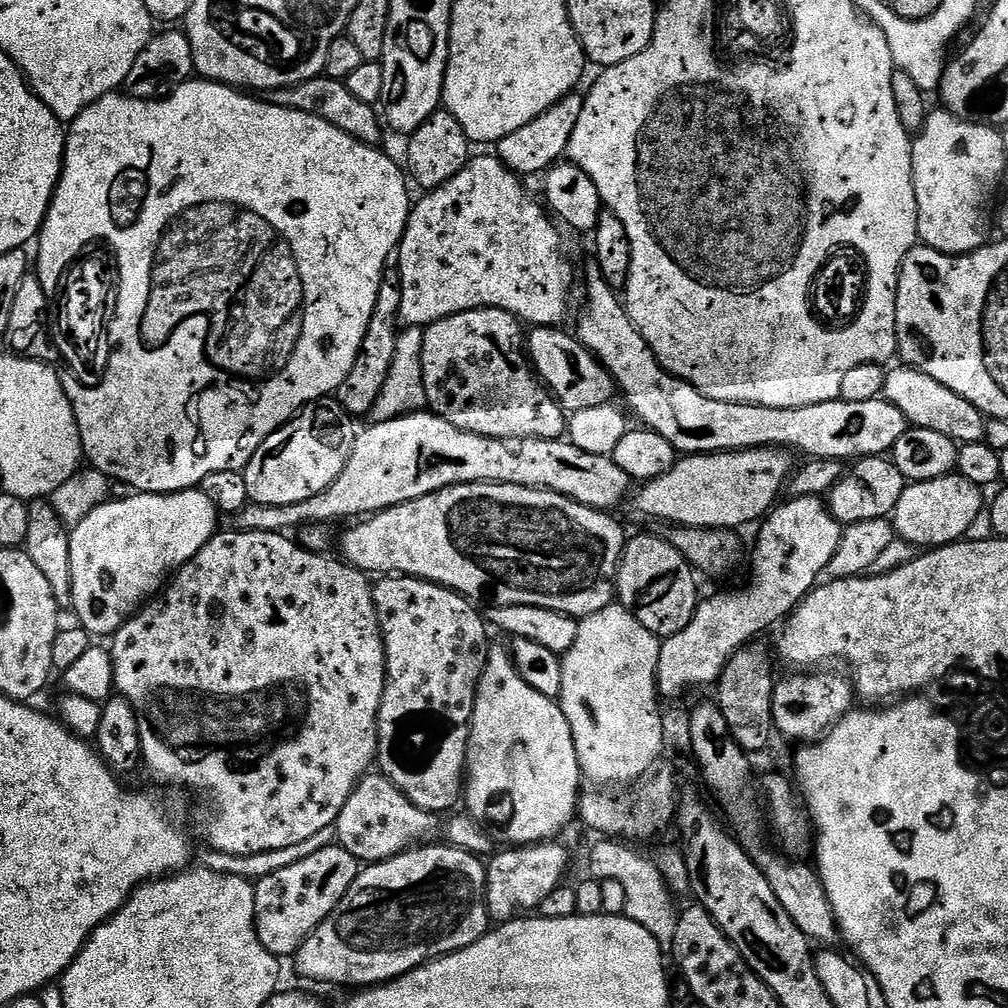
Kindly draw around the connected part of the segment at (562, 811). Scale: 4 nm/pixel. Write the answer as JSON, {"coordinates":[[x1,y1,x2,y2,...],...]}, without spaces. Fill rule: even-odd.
{"coordinates":[[496,646,489,647,488,666,486,675,482,677,478,685,478,699,472,719,470,729,472,728,472,740,470,739,470,788,472,784,472,809,470,815,473,820,479,822,485,829,494,833,497,841,505,840,508,846,523,846,526,844,543,844,551,841,568,824,568,820,575,821,578,816,578,787,576,788,576,776,578,780,578,765,576,763,576,751,574,750,574,738,568,731,568,723,564,717,564,712,560,709,559,703,555,699,546,698,534,690,518,674,514,674,514,665,512,657,507,651,504,652]]}

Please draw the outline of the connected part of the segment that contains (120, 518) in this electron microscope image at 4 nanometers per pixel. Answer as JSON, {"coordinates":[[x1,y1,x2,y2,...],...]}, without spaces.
{"coordinates":[[188,488,186,491,173,493,133,493,128,494,126,498,109,500,102,506,98,506,97,510,92,510,90,514,76,524,69,533,70,540,70,572,71,572,71,609,75,610,81,627,84,627,89,632,89,635,99,638,99,636,109,637,115,635,115,632,120,629,125,621,131,619,141,608,141,606,151,599,165,583,166,577,179,571,184,566,186,561,190,561,196,556,198,550,212,540,212,537,219,531,218,519,220,513,214,502,210,500,201,488]]}

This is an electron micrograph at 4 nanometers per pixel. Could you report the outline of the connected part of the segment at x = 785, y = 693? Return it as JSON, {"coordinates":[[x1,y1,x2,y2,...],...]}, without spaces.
{"coordinates":[[828,670,797,671,796,676,780,676,775,681,773,690,773,722,775,731,780,732,788,740,804,740,800,742,816,742,843,718,847,712,853,711,852,696,854,684,847,675,839,676]]}

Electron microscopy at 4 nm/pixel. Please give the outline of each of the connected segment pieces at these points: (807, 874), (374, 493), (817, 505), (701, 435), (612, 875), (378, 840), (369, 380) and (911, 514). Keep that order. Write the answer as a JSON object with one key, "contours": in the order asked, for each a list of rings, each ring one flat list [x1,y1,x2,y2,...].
{"contours":[[[716,702,700,704,692,712,688,720,688,736,692,739,692,752,700,763,700,770,704,780,708,783,713,794,720,799,724,812,728,815,727,823,737,840,741,841,752,861,756,863,761,874,770,882,770,890,774,890,778,902,782,902,786,914,794,918,794,926,802,930,809,941,821,940,821,945,832,946,838,940,836,915,830,906,830,898,822,886,815,867,797,862,779,851,771,852,764,845,764,828,760,825,762,808,756,805,758,792,752,789,752,764,749,753,740,748,738,742,732,737,731,726,723,717,722,710]],[[431,410,412,412,392,421,381,424,369,423,364,432,357,435,350,458,338,474,338,478,326,490,314,494,314,498,306,498,306,502,294,502,290,506,266,506,249,503,234,516,235,527,246,532,278,532,287,533,287,528,299,530,309,524,329,525,330,520,344,520,347,516,364,518,369,514,385,512,395,504,404,504,408,500,417,500,440,492,444,488,453,488,455,484,513,484,527,488,544,488,547,492,557,492,568,499,577,500,586,507,601,510,615,510,624,500,630,481,626,470,618,466,611,456,586,454,586,450,578,450,567,439,547,440,546,438,510,438,495,440,478,434,470,434,466,430,458,430,450,422]],[[794,496,777,503,759,528,752,585,741,592,720,592,709,600,701,599,686,630,678,630,661,643,656,675,661,697,676,696,683,688,715,685,736,651,763,637,767,628,775,629,821,583,844,533,832,509,818,496]],[[592,262,588,264,588,269,584,272,584,288,588,291,588,301,584,304,584,309,580,312,580,321,574,327,575,335,580,343,584,344,594,355,600,360,600,364,612,375,619,395,624,395,623,403,630,409,631,415,640,419,639,423,647,428,650,432,662,434,662,438,666,438,666,442,670,442,670,446,676,448,680,454,707,454,709,452,745,452,748,448,782,448,785,450,795,450,797,453,805,452,803,455,808,458,830,458,831,460,842,460,845,462,855,462,865,456,884,456,891,453,894,445,898,442,898,438,902,438,902,434,906,434,906,430,910,427,906,417,902,414,902,410,898,410,898,406,894,406,889,400,877,398,870,402,846,402,839,398,830,402,822,402,814,406,802,406,801,408,771,408,770,406,754,406,753,404,735,404,734,402,718,402,714,398,710,398,706,394,698,391,693,384,688,384,685,380,680,380,677,376,671,376,669,372,664,371,664,367,656,360,654,350,650,350,650,346,646,342,646,338,642,338,642,334,634,326,634,322,628,316,628,309,619,300,617,289,611,288,602,278,602,270,598,270,598,266]],[[600,838,594,843,588,856,588,870,591,879,616,881,621,883,626,892,625,915,643,926,654,935,662,948,671,947,677,930,678,910,674,908,673,895,656,867,655,861,628,848,623,841,614,838]],[[369,774,356,784,356,788,346,798,346,806,342,806,342,814,334,825,334,833,339,847,346,849,361,862,388,860,409,848,428,846,441,835,442,820,435,812,427,812,414,802,410,802,407,792,396,787,383,774]],[[392,266,387,269,380,283,378,290,378,302,374,302,374,314,370,318,370,326,366,330,366,338,362,338,362,346,350,374,342,382,342,386,336,389,334,399,347,410,348,415,353,418,367,417,369,410,378,399,378,394,382,393,382,388,386,383,386,376,390,373,391,362,394,359,396,337,402,328,400,318,400,307,402,306,402,282,400,281,399,267]],[[959,474,909,483,890,517,892,527,896,529,899,539,907,540,920,550,943,548,946,544,957,543,967,537,974,518,985,511,986,496,984,500,980,492,983,492,981,485]]]}

